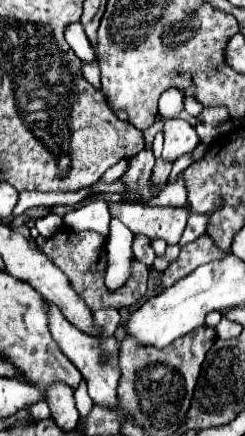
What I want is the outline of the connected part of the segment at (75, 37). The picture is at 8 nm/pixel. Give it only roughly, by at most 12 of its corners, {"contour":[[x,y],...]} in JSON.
{"contour":[[79,22],[65,28],[65,40],[81,60],[95,60]]}

